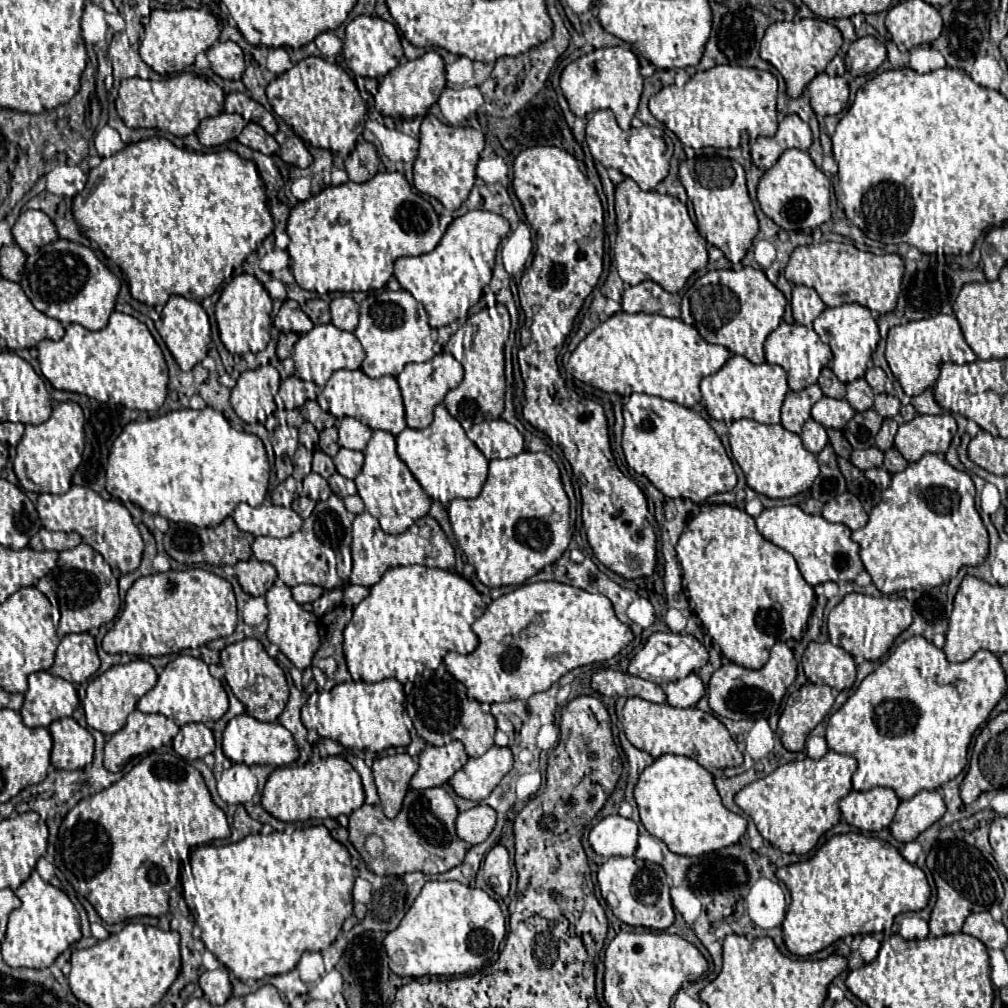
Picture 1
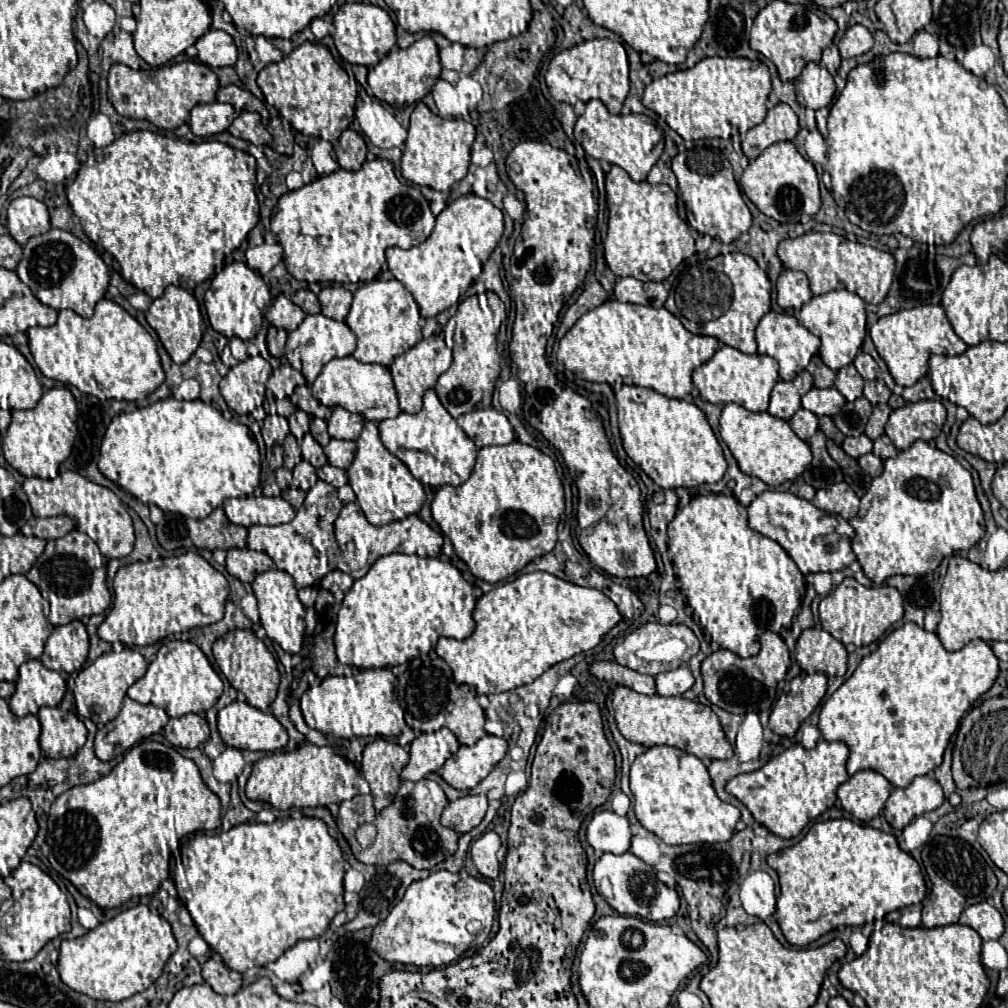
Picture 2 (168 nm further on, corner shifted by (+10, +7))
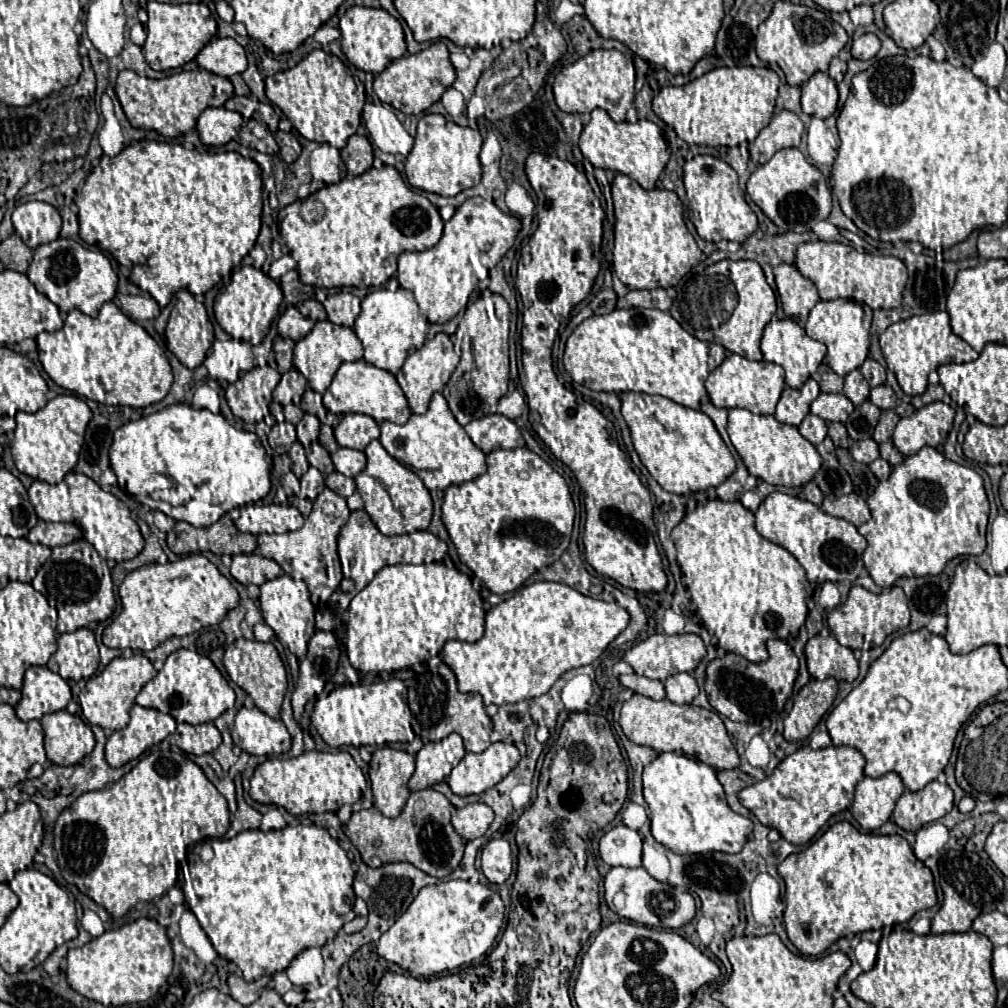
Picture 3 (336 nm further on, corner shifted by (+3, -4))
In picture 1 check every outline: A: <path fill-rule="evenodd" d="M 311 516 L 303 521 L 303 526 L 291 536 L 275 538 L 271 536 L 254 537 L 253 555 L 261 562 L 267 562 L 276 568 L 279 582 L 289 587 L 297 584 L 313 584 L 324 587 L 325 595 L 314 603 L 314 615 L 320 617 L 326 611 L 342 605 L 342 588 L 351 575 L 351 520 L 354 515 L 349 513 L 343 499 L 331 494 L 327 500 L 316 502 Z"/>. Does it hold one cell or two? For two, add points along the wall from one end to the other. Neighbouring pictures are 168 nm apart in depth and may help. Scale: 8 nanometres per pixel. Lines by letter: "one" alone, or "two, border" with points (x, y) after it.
A: one

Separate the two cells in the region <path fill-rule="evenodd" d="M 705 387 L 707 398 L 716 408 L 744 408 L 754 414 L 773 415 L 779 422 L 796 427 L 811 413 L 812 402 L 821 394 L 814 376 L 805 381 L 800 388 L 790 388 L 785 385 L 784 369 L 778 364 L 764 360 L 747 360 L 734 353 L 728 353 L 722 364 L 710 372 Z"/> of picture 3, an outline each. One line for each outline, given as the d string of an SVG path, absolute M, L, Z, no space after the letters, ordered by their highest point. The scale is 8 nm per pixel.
M728 353L722 364L714 368L705 381L707 398L716 408L744 408L754 414L773 415L785 388L785 372L778 364L753 361Z
M811 376L798 389L785 385L773 416L783 424L798 427L804 417L811 413L812 402L819 394L821 391L814 376Z

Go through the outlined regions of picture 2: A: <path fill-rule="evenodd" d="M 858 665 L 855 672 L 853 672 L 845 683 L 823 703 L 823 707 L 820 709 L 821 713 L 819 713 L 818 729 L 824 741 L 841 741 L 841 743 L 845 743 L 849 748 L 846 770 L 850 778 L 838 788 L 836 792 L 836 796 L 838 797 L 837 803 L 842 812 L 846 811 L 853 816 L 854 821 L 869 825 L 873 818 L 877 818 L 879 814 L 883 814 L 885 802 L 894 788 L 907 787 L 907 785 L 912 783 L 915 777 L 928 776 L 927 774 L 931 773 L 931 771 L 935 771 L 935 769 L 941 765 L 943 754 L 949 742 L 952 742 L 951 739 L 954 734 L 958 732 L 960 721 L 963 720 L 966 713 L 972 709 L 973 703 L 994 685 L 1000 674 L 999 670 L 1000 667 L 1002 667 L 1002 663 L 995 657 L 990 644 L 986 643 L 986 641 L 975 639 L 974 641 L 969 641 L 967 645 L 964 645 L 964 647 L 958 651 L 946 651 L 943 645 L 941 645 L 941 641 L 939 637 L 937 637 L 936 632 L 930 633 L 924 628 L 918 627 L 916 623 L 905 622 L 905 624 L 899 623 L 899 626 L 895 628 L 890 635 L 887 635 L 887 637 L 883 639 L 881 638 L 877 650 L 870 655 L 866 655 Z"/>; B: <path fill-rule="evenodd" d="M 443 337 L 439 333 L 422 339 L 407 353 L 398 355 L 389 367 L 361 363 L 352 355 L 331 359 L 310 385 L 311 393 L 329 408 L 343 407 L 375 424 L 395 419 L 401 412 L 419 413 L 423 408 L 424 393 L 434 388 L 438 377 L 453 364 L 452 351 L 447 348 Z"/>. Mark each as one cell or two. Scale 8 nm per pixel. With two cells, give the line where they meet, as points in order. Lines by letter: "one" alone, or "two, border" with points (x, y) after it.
A: two, border (850, 776), (858, 770), (876, 770), (894, 787)
B: two, border (388, 367), (395, 389), (401, 411)

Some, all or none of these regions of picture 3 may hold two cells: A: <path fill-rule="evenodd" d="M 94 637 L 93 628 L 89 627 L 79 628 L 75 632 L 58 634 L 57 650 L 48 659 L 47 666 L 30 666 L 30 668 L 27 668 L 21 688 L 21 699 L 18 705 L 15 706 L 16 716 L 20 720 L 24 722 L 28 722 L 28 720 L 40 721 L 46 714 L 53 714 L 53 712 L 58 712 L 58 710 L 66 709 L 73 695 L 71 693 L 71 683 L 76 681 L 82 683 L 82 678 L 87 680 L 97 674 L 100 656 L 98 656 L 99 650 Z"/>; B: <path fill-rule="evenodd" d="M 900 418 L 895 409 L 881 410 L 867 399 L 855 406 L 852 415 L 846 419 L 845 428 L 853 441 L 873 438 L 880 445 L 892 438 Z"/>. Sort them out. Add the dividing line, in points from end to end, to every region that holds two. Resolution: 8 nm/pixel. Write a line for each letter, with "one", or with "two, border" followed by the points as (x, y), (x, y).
A: two, border (46, 667), (59, 675), (71, 682)
B: two, border (881, 410), (872, 432), (873, 437)

